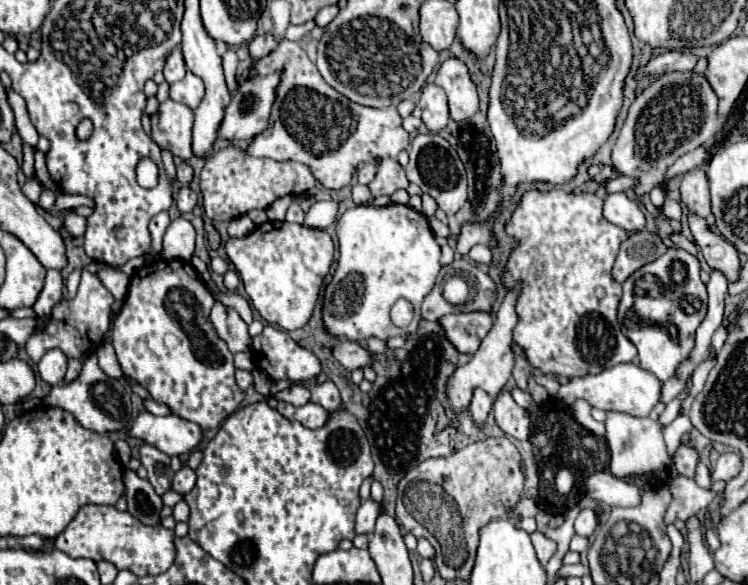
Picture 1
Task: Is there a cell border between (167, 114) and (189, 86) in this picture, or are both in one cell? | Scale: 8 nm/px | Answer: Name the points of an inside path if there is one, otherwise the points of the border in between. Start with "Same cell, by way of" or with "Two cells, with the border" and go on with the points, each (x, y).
Two cells, with the border (169, 98), (173, 99), (174, 101), (177, 101), (178, 103), (184, 103), (184, 105), (187, 105), (188, 107), (190, 107), (191, 110), (193, 110)

